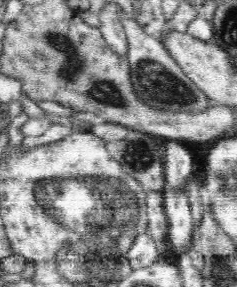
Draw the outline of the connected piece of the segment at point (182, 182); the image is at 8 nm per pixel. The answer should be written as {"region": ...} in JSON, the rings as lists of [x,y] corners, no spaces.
{"region":[[[173,139],[166,140],[163,162],[165,173],[164,193],[171,192],[171,190],[183,190],[183,187],[188,187],[191,178],[197,175],[192,170],[193,156],[189,149],[185,147],[185,142]]]}

